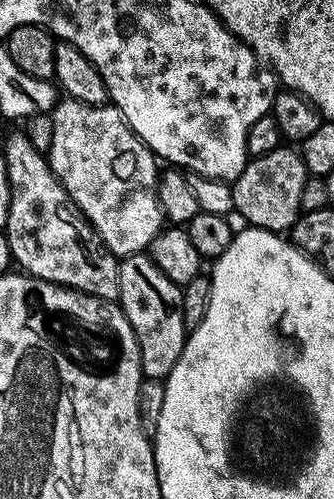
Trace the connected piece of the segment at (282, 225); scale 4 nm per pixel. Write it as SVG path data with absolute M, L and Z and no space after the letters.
M291 146L250 157L243 173L233 181L235 212L243 215L252 228L264 228L266 232L280 234L290 233L299 213L303 211L301 190L305 190L308 175L302 155Z

